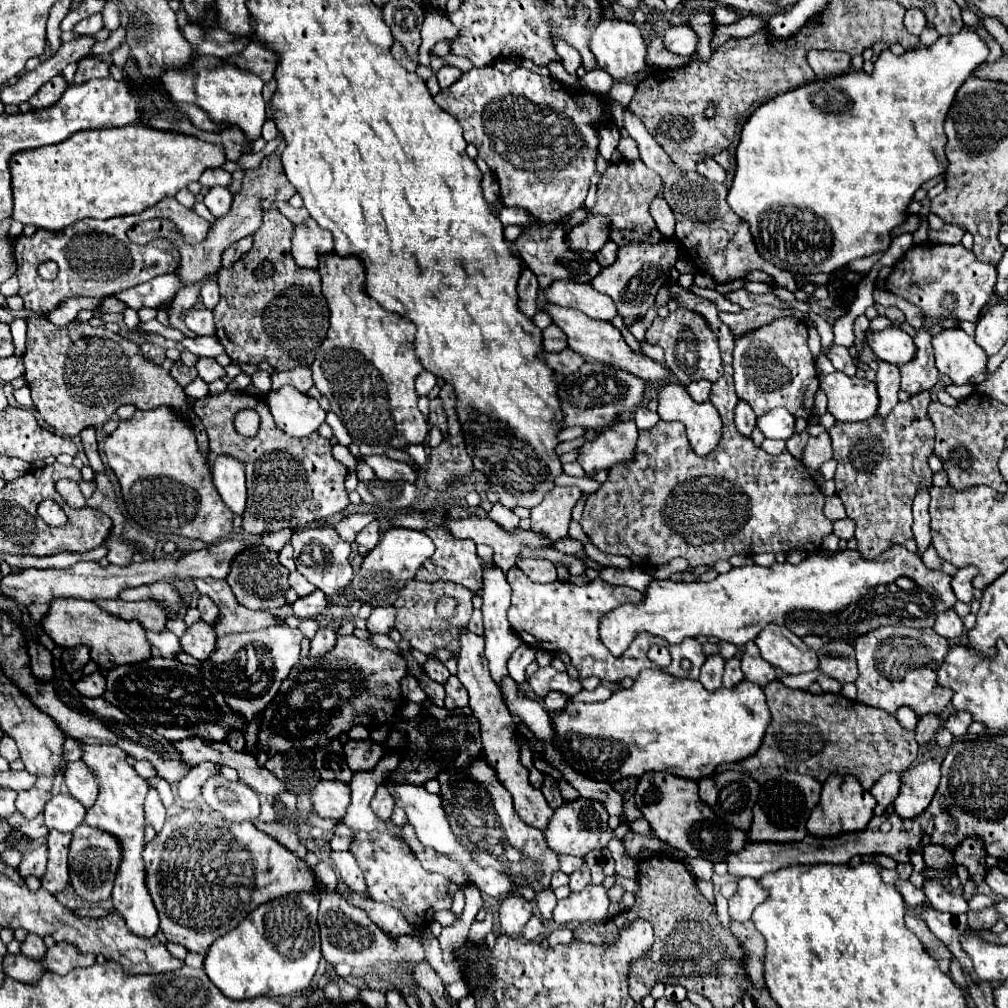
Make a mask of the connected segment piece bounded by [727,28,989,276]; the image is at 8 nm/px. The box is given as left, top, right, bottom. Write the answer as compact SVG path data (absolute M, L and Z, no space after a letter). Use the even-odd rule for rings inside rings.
M965 28L959 34L941 36L931 46L917 46L915 50L907 50L903 56L895 56L891 50L885 50L879 56L879 60L875 62L873 74L849 72L849 74L843 74L843 76L837 76L837 78L815 80L815 82L809 82L807 86L801 86L797 90L789 90L789 92L765 102L763 106L759 106L751 114L747 124L743 126L741 142L737 146L737 172L735 172L735 178L733 178L729 196L727 196L729 206L745 222L749 222L749 228L751 228L751 234L757 242L759 254L767 262L775 264L781 270L789 270L795 276L807 276L807 274L817 274L817 272L831 274L831 272L847 266L855 258L885 252L891 246L893 228L897 228L905 222L907 208L909 208L915 192L927 180L931 180L931 178L935 178L935 176L939 176L941 172L947 170L947 158L945 158L947 136L943 132L945 116L947 116L947 112L949 112L949 108L955 100L955 94L957 94L959 86L963 86L963 82L975 72L975 68L979 68L979 64L987 62L987 56L989 56L987 42L975 30ZM793 208L807 208L809 212L787 212L787 210L793 210Z

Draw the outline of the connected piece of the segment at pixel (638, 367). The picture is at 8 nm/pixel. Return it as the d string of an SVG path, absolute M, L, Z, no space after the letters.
M545 304L543 306L545 312L551 314L553 322L557 326L563 328L563 332L567 334L567 340L569 340L569 348L581 356L589 356L597 362L603 362L603 364L611 364L615 368L623 368L625 372L631 372L643 380L649 380L649 382L669 382L671 378L671 370L667 370L661 362L645 356L643 352L633 352L621 330L617 326L613 326L611 322L607 320L593 320L593 318L587 318L581 310L575 310L575 308L563 308L563 306L555 306L555 304Z

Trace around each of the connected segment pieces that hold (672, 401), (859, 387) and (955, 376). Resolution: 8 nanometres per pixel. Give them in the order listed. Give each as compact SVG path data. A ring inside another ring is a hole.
M665 384L659 394L657 394L657 402L659 402L659 418L665 422L683 422L687 428L687 438L695 450L695 454L705 456L709 452L713 452L721 440L721 416L717 412L717 408L707 400L707 402L695 402L689 392L685 390L685 386L681 384Z
M831 372L821 376L821 390L829 398L829 412L841 422L861 422L877 414L879 396L875 382Z
M949 328L949 330L943 330L939 336L933 336L933 352L935 352L935 362L937 362L939 372L943 376L949 376L951 382L957 386L973 384L973 378L977 374L987 372L985 350L971 336L967 336L961 328Z

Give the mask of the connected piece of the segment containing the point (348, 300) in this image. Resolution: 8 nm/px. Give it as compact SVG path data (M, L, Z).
M321 254L319 256L319 274L323 284L323 296L329 306L329 330L327 338L321 344L315 362L311 364L313 382L323 396L327 396L331 410L339 416L355 444L361 448L363 456L385 454L385 448L405 448L407 444L421 444L429 432L425 416L417 408L415 378L423 370L421 362L413 352L415 326L393 312L387 312L379 302L375 302L365 288L363 262L359 258L341 258L339 254Z

